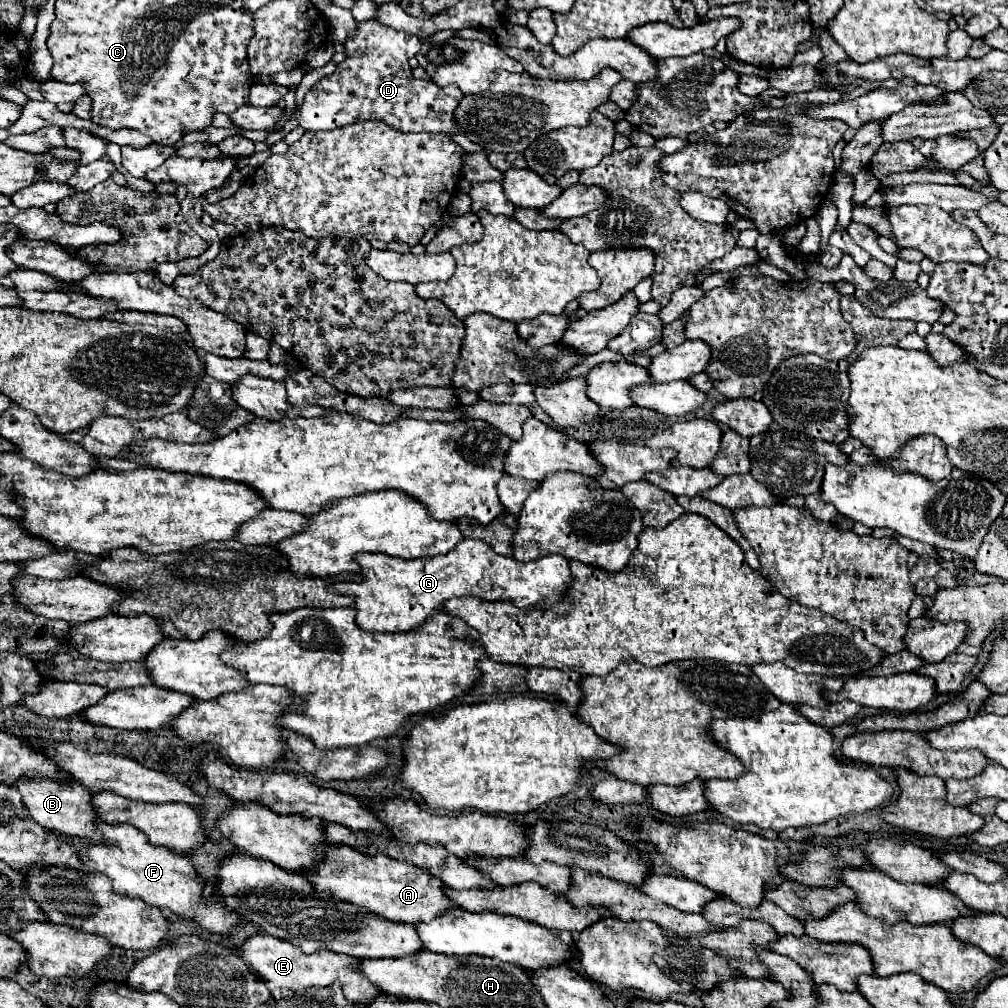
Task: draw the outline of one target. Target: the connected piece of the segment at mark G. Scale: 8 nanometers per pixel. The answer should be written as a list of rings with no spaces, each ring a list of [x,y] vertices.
[[[463,540],[457,548],[453,548],[445,556],[433,556],[433,558],[413,558],[403,560],[399,556],[389,554],[365,554],[357,556],[357,562],[361,564],[361,576],[363,582],[337,582],[333,586],[339,594],[353,594],[355,596],[355,608],[357,608],[357,624],[365,628],[367,632],[409,632],[419,628],[431,614],[443,610],[443,602],[453,596],[477,596],[489,602],[497,600],[511,600],[519,608],[535,608],[539,602],[545,602],[545,608],[565,602],[569,598],[569,588],[573,582],[571,566],[565,556],[549,554],[541,560],[533,562],[519,562],[515,558],[507,558],[497,554],[489,544],[483,540]]]

